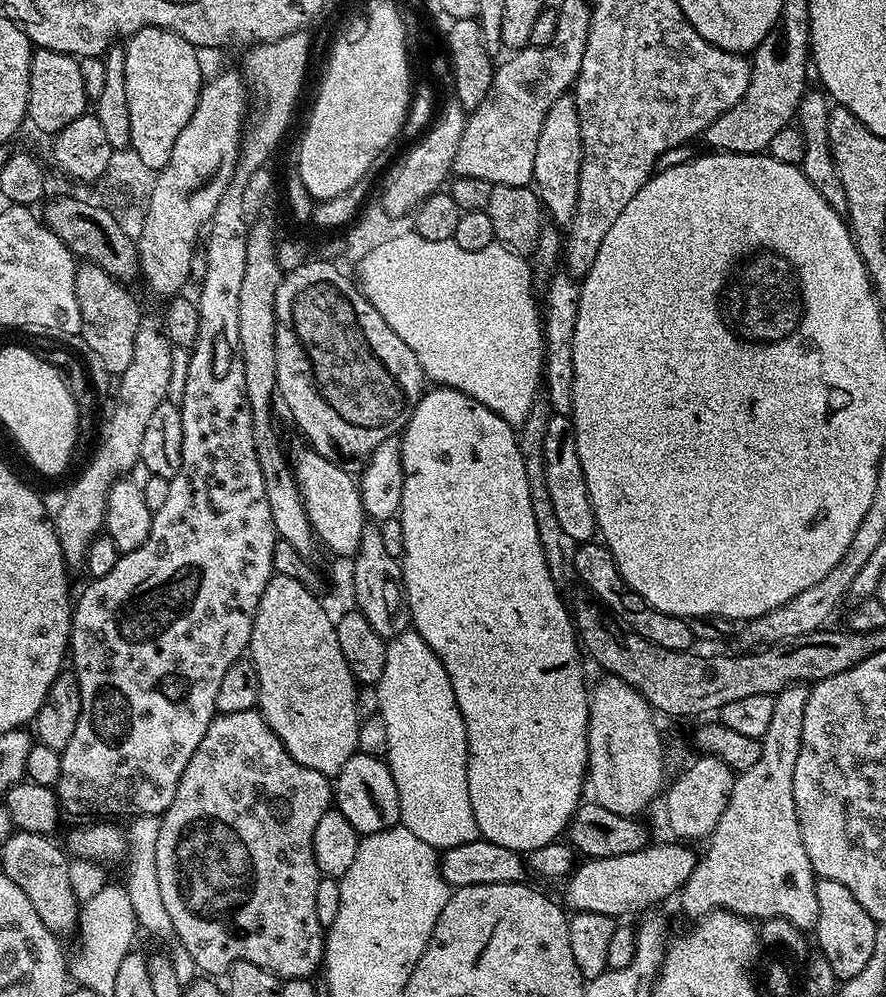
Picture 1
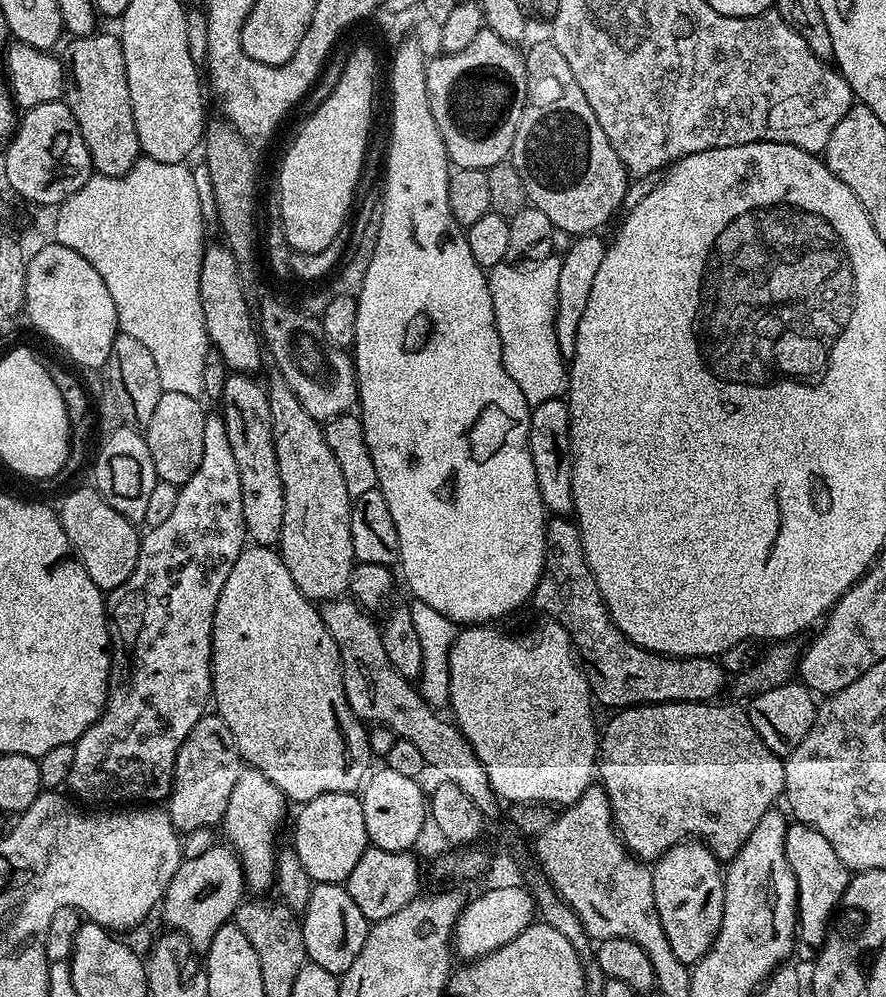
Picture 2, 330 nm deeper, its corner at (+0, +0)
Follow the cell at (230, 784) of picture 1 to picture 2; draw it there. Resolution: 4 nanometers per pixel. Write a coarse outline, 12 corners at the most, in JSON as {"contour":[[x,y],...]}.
{"contour":[[245,767],[222,829],[256,894],[273,887],[286,797]]}

